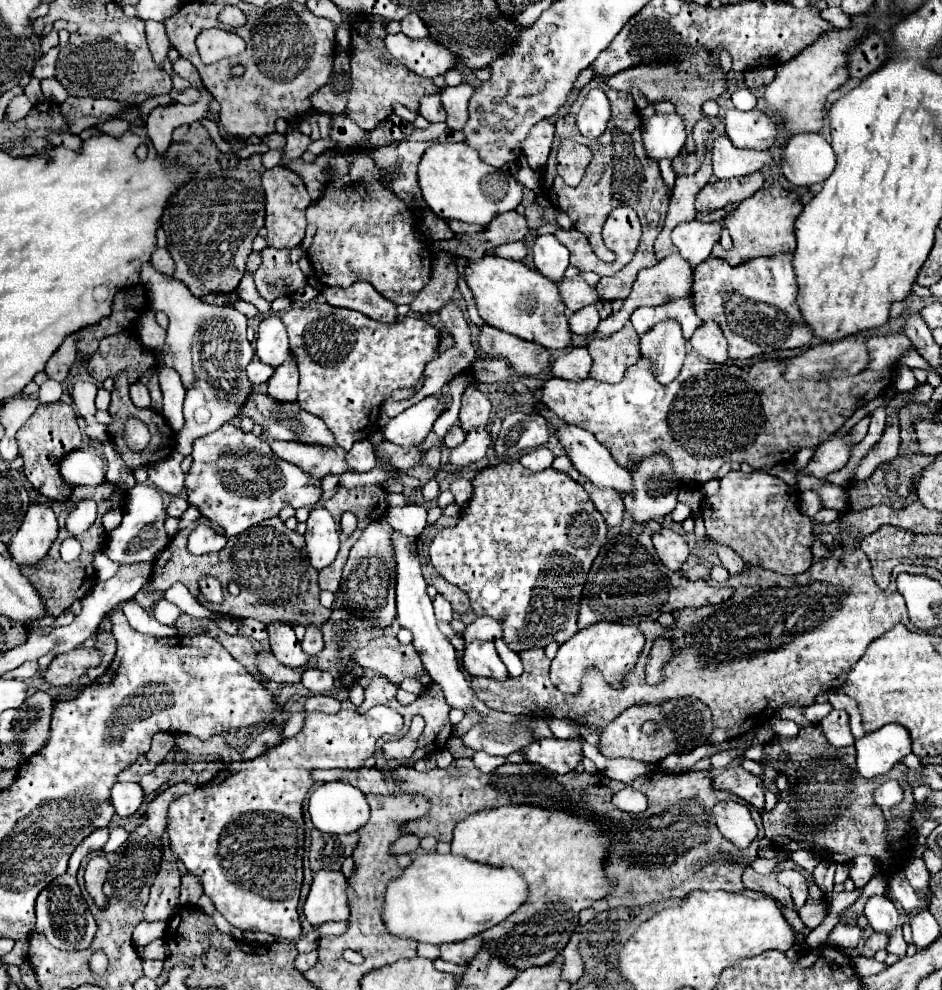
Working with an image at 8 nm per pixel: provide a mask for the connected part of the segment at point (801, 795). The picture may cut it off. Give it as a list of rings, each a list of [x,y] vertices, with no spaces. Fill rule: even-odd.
[[[818,724],[802,728],[798,738],[774,738],[776,746],[784,746],[790,754],[786,764],[778,764],[778,772],[786,774],[788,788],[780,792],[778,804],[770,812],[762,812],[766,838],[774,848],[782,848],[788,852],[806,850],[822,860],[830,860],[834,864],[848,864],[856,856],[866,854],[878,860],[878,864],[888,872],[896,870],[898,866],[906,866],[912,858],[912,840],[910,832],[906,832],[902,844],[894,848],[890,854],[888,840],[886,840],[886,818],[880,808],[872,800],[872,792],[890,778],[900,780],[904,788],[904,800],[898,808],[894,808],[894,818],[904,818],[908,812],[914,810],[912,788],[908,786],[908,768],[898,762],[892,772],[878,778],[862,778],[856,772],[856,754],[854,748],[838,748],[834,750],[828,740],[824,738]]]

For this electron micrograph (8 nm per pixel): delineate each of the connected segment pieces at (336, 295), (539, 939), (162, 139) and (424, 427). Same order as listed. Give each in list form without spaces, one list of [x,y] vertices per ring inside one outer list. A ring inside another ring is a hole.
[[[356,282],[350,288],[326,288],[324,298],[332,306],[358,310],[378,322],[394,322],[396,306],[382,298],[368,282]]]
[[[536,806],[484,808],[460,820],[454,828],[452,854],[496,868],[516,868],[516,872],[520,872],[528,884],[528,900],[512,916],[480,934],[484,940],[482,950],[490,950],[494,958],[504,960],[504,964],[516,968],[518,972],[556,960],[570,942],[570,936],[578,924],[580,910],[592,906],[596,900],[610,892],[608,878],[604,876],[604,856],[608,852],[608,838],[604,836],[606,826],[608,824],[604,824],[602,818],[598,818],[594,824],[592,818],[582,820],[580,816],[572,816],[568,812],[550,812]]]
[[[202,90],[202,98],[192,104],[192,106],[180,106],[180,104],[174,104],[174,106],[160,106],[160,108],[154,108],[146,120],[146,132],[154,144],[154,148],[158,150],[158,154],[162,156],[168,146],[170,146],[170,138],[172,138],[172,130],[180,124],[192,124],[200,118],[206,118],[206,112],[208,112],[208,94],[206,90]]]
[[[428,396],[418,404],[410,406],[402,414],[390,418],[386,426],[380,428],[384,440],[398,444],[398,446],[416,446],[420,444],[426,434],[432,430],[436,418],[444,410],[442,396]]]

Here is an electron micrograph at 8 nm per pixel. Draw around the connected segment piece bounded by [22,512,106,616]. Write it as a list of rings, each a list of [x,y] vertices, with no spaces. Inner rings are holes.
[[[64,512],[58,516],[58,522],[60,522],[60,532],[58,532],[58,538],[54,540],[54,544],[52,544],[52,548],[48,550],[48,554],[46,554],[46,558],[42,560],[42,562],[38,562],[36,566],[24,566],[22,568],[22,574],[24,576],[28,576],[28,580],[36,586],[36,590],[40,592],[40,596],[44,598],[44,604],[46,604],[46,608],[48,608],[48,614],[52,614],[52,616],[60,616],[64,610],[68,610],[70,608],[70,604],[74,602],[74,600],[80,600],[80,598],[84,598],[90,590],[92,590],[92,586],[94,586],[94,582],[96,582],[96,570],[94,570],[94,554],[100,550],[100,544],[102,544],[102,548],[104,548],[104,544],[106,544],[106,530],[104,530],[104,526],[100,526],[100,520],[96,522],[96,526],[92,526],[88,532],[84,532],[78,540],[80,540],[80,544],[82,544],[82,554],[74,560],[74,562],[64,562],[62,558],[60,558],[60,552],[58,552],[58,548],[60,548],[60,544],[64,542],[64,538],[68,538],[70,534],[66,532],[66,528],[64,528]]]

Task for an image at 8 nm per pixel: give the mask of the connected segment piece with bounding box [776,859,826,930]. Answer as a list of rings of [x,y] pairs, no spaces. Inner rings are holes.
[[[791,859],[781,862],[778,868],[776,868],[776,871],[792,868],[797,868],[802,875],[805,875],[808,882],[808,902],[806,902],[806,906],[802,906],[802,908],[798,910],[798,916],[800,916],[800,920],[806,924],[806,928],[814,930],[814,928],[826,918],[826,896],[824,896],[824,892],[814,884],[811,874],[797,867]],[[783,863],[785,863],[785,867]]]

